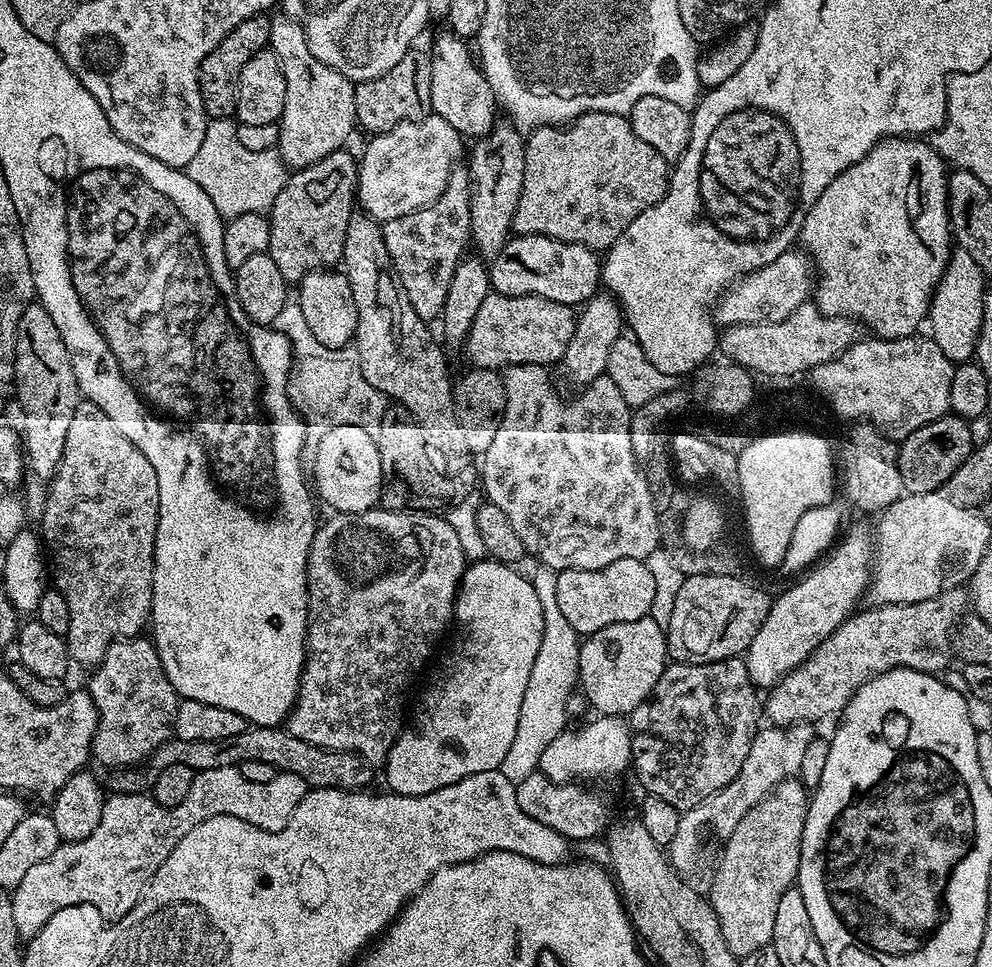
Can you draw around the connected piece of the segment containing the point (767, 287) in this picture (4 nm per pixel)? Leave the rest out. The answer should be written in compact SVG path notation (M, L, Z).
M789 250L758 270L736 281L714 305L717 325L769 324L784 321L798 308L807 303L814 290L814 267L803 251Z

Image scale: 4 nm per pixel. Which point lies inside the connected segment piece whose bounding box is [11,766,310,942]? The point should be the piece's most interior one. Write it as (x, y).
(109, 869)

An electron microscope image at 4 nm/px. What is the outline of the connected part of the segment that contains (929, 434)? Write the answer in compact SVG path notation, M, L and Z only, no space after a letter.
M951 414L938 418L910 434L898 444L898 470L902 470L902 486L907 495L926 494L938 490L962 467L971 454L973 425Z

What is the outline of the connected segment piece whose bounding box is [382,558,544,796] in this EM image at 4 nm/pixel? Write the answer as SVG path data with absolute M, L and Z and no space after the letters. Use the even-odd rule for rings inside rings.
M483 558L476 565L465 567L456 590L454 624L460 627L460 637L452 644L448 657L436 668L428 680L412 721L400 729L388 758L382 765L387 787L403 796L421 796L442 786L450 786L470 774L482 774L500 767L506 758L514 734L518 730L518 718L522 714L522 697L526 695L526 682L530 682L530 669L538 646L542 646L542 602L534 594L534 586L527 575L515 567L501 564L499 560ZM452 676L458 676L458 684L452 684Z

